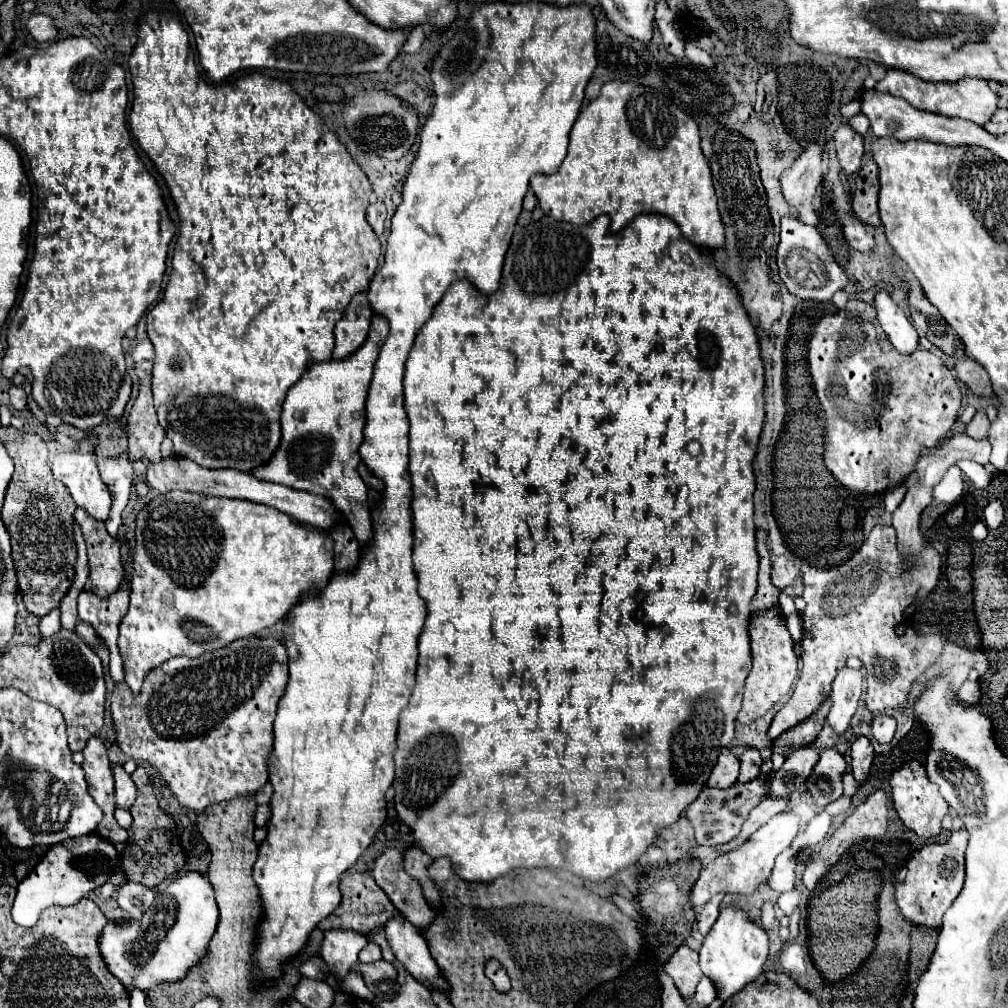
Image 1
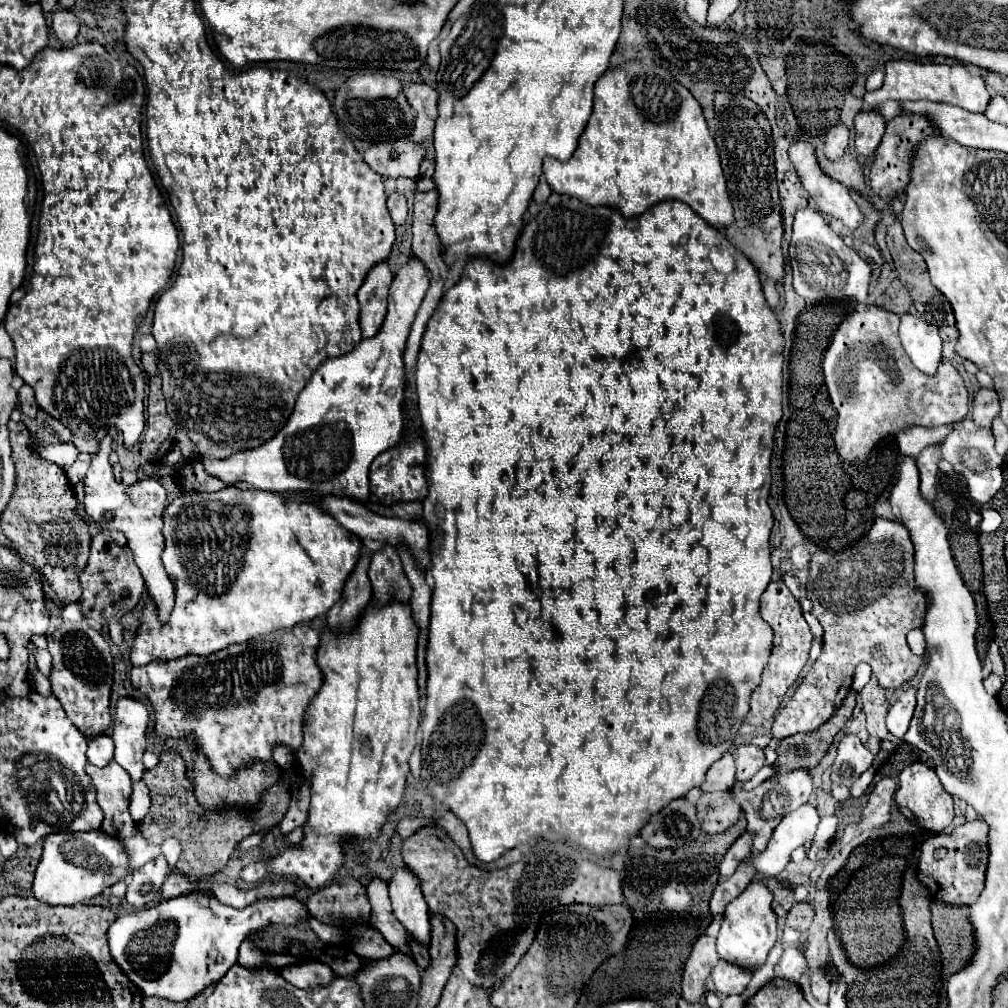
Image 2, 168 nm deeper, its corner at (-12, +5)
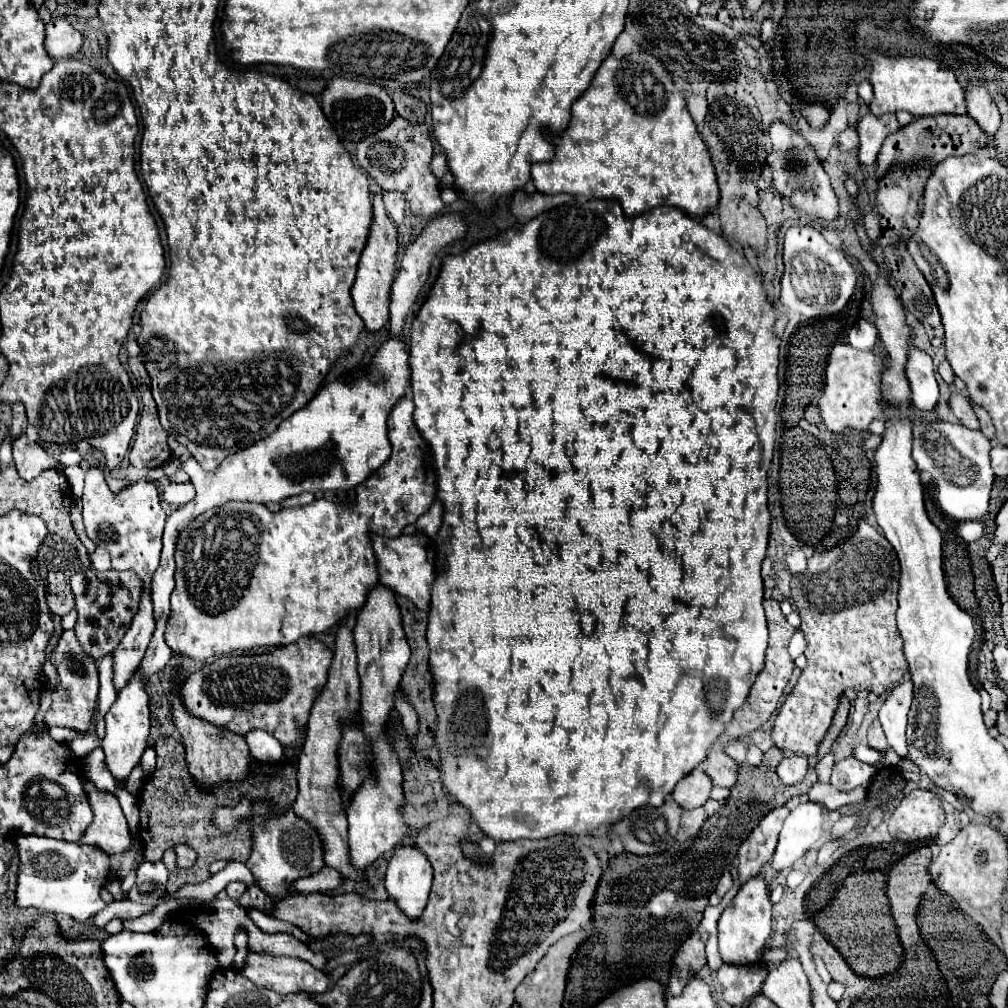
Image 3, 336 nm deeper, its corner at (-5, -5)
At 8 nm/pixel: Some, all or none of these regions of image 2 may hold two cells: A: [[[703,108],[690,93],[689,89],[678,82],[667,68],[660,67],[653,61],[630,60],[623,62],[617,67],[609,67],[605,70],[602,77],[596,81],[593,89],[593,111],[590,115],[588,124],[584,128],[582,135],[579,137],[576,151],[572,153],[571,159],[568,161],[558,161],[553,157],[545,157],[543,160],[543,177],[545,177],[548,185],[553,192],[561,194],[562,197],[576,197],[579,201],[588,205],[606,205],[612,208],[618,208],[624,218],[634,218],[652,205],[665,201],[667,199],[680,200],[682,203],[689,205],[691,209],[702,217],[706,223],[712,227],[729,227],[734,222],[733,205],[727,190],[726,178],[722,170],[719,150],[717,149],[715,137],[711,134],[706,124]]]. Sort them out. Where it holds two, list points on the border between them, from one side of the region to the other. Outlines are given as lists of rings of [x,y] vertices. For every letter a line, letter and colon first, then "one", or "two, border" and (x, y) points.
A: one

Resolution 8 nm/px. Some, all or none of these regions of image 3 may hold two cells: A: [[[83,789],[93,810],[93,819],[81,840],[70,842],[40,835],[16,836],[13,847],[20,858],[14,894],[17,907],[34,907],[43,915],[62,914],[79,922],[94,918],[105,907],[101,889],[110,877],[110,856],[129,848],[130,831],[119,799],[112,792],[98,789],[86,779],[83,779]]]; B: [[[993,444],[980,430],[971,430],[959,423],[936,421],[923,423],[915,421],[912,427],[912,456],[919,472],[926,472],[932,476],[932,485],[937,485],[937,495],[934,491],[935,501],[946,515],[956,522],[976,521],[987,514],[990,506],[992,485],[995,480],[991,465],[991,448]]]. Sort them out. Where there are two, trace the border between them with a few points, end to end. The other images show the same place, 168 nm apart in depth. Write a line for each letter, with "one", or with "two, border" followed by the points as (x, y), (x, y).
A: two, border (78, 843), (97, 846), (110, 855)
B: one

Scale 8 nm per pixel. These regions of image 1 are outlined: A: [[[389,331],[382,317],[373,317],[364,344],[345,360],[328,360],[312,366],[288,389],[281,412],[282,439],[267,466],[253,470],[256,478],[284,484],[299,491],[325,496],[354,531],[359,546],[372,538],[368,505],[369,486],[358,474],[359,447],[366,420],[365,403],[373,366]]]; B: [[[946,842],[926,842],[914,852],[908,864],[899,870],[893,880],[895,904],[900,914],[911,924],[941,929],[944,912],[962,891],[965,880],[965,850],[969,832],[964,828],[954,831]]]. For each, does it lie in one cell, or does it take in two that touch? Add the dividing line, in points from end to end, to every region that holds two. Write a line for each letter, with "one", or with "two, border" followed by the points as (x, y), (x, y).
A: one
B: one

